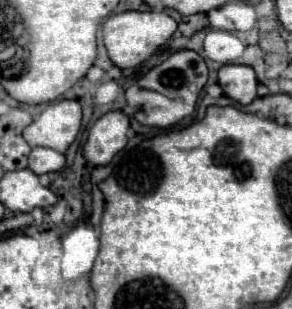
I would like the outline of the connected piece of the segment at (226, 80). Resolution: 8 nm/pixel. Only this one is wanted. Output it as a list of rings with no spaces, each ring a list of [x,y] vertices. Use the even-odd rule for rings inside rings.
[[[223,65],[219,69],[219,87],[227,97],[249,105],[257,97],[257,77],[247,65]]]

